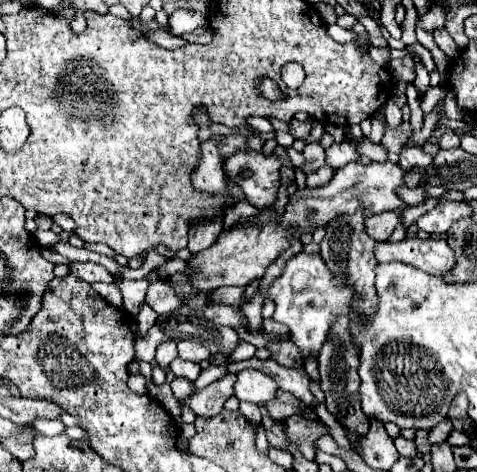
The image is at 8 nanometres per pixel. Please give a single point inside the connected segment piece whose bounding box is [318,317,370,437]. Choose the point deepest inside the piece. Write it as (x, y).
(338, 362)

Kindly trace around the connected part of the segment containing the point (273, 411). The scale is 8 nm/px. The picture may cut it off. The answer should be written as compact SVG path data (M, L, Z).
M278 391L272 401L264 403L264 407L268 409L268 413L272 415L274 421L280 421L280 419L284 419L288 415L296 415L300 405L302 403L296 397L292 397L290 393L286 393L286 391Z

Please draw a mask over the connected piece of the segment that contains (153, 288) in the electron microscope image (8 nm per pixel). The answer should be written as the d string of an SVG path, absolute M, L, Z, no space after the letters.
M160 281L148 287L146 303L158 314L168 314L182 305L182 299L172 291L168 281Z

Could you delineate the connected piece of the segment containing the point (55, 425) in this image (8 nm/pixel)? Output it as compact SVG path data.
M38 421L36 425L34 425L42 435L60 435L60 433L64 433L64 423L62 421Z

